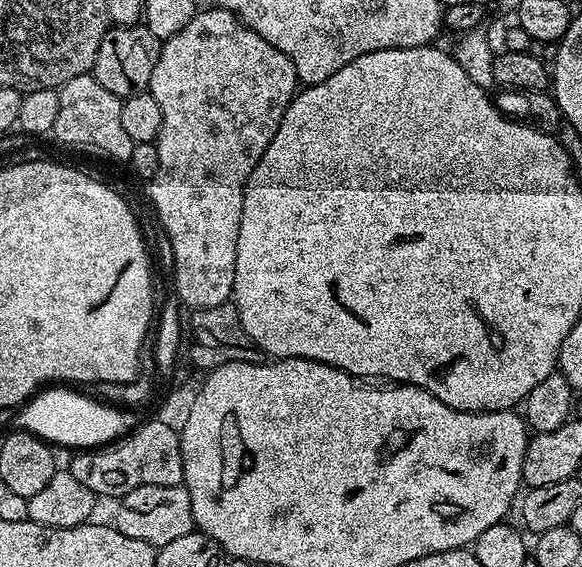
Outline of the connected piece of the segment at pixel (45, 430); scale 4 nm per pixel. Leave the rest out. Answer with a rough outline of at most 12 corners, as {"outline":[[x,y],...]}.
{"outline":[[73,388],[20,407],[20,429],[96,448],[134,429],[132,413]]}

